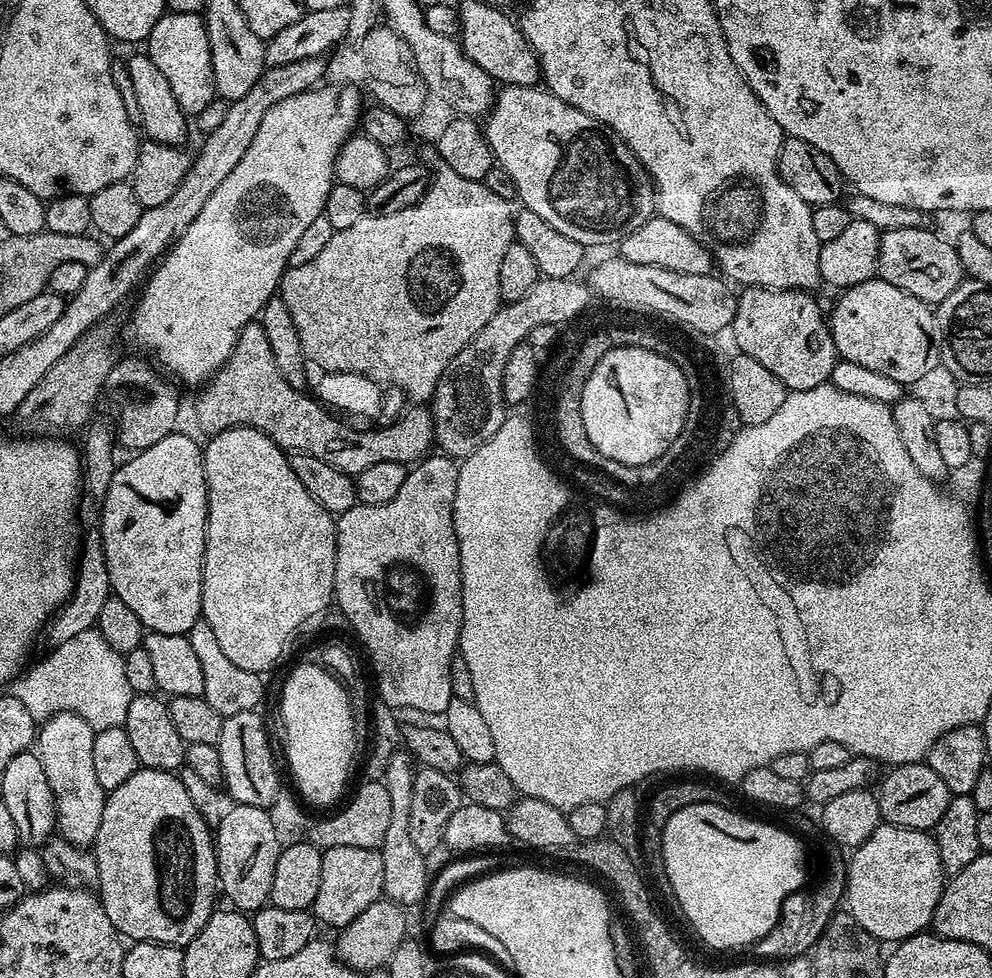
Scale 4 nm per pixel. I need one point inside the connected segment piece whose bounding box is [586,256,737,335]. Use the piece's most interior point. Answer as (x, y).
(704, 302)

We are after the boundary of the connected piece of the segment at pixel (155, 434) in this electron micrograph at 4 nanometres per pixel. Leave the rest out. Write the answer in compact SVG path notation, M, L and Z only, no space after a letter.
M121 359L110 377L111 387L120 388L123 384L133 384L136 387L125 394L124 405L120 408L120 422L117 421L114 426L119 443L123 447L125 444L126 447L132 448L131 450L149 448L154 446L154 442L162 442L162 438L177 431L176 419L180 416L179 394L167 384L169 381L147 359L144 360Z

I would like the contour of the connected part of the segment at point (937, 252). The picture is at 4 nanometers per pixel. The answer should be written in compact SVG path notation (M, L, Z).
M932 228L881 231L876 276L929 306L950 298L966 279L962 262L958 262L955 243L951 239L943 240Z

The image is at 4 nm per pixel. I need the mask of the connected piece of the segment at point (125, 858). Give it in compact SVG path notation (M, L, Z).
M139 767L134 774L130 774L130 778L126 778L126 782L122 782L122 786L118 786L113 792L107 793L104 798L102 822L98 825L94 851L98 862L98 878L100 879L98 895L106 910L106 918L110 918L110 922L114 922L116 931L120 933L121 937L132 942L186 946L200 933L202 926L206 926L206 922L212 917L214 911L212 903L215 902L216 896L218 900L214 832L208 827L208 823L200 817L198 810L194 810L194 802L190 802L190 798L186 794L186 786L182 786L179 775Z

